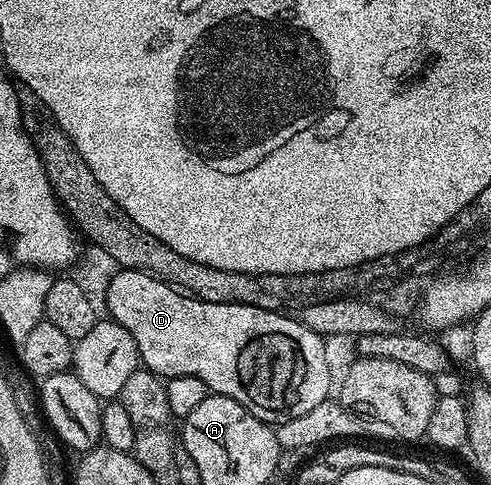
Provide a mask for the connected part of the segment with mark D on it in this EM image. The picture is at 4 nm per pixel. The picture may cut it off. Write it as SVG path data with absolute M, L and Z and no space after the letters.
M124 268L115 274L112 278L111 285L108 286L107 294L107 313L109 319L116 321L120 326L124 326L124 330L128 330L128 334L132 334L132 338L138 347L138 359L151 372L163 378L172 376L191 376L192 378L200 378L200 382L204 382L204 386L215 396L227 396L236 402L240 402L240 406L244 406L244 410L248 410L256 418L260 418L265 424L277 426L286 420L292 418L300 418L300 414L308 414L308 410L312 410L312 406L320 406L320 402L324 402L330 395L330 364L326 361L326 348L323 337L316 335L312 330L308 330L308 326L302 324L301 319L292 317L290 314L283 314L281 311L273 312L272 310L264 310L256 306L240 306L239 304L225 304L224 302L204 302L195 296L188 296L184 292L178 291L177 288L170 284L165 284L162 280L157 280L155 276L149 276L146 272L137 272L131 268Z

